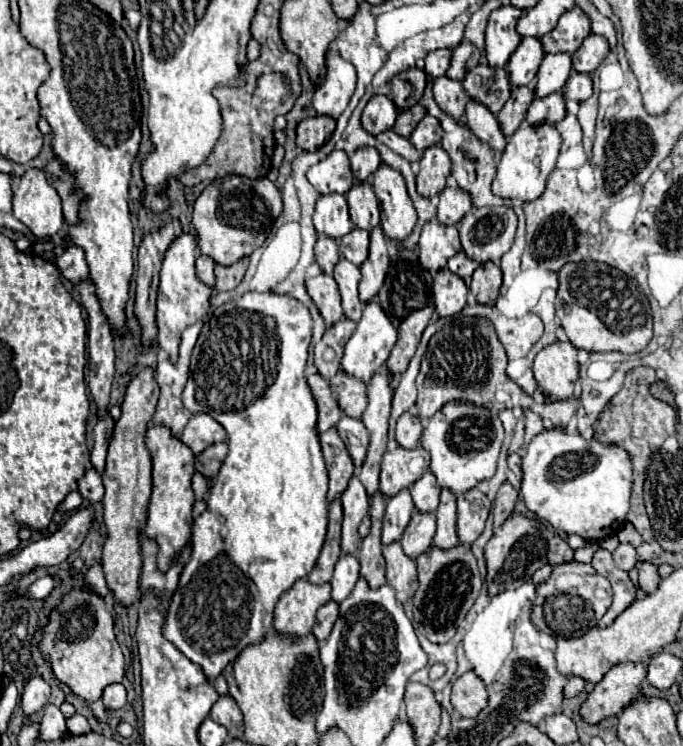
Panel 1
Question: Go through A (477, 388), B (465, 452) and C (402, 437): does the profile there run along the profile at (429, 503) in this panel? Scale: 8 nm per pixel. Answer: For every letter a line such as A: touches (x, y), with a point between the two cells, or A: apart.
A: apart
B: touches (435, 478)
C: apart

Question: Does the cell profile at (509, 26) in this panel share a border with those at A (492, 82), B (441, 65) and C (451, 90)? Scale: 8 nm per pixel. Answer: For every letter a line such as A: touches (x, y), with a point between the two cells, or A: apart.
A: touches (493, 67)
B: apart
C: apart

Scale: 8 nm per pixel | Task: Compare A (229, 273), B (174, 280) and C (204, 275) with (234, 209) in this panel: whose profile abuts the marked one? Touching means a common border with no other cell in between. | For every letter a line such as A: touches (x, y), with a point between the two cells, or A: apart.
A: touches (233, 263)
B: touches (197, 245)
C: touches (209, 256)

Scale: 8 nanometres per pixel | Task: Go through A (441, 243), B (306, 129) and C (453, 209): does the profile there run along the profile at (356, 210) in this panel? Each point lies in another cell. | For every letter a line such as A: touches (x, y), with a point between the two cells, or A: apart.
A: apart
B: apart
C: apart

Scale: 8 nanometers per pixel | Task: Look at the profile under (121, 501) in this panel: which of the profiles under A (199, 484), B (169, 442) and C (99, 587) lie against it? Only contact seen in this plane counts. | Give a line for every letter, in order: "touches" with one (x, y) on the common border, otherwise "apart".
A: apart
B: touches (151, 478)
C: touches (105, 578)

